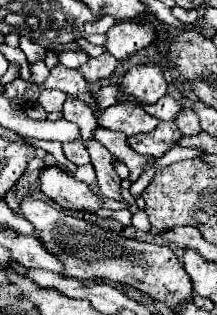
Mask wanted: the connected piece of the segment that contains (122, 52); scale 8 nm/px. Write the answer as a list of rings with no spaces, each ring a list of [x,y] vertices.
[[[132,20],[118,22],[106,34],[108,36],[106,50],[116,60],[124,60],[130,54],[146,48],[156,38],[156,34],[158,30],[150,22],[132,22]]]

